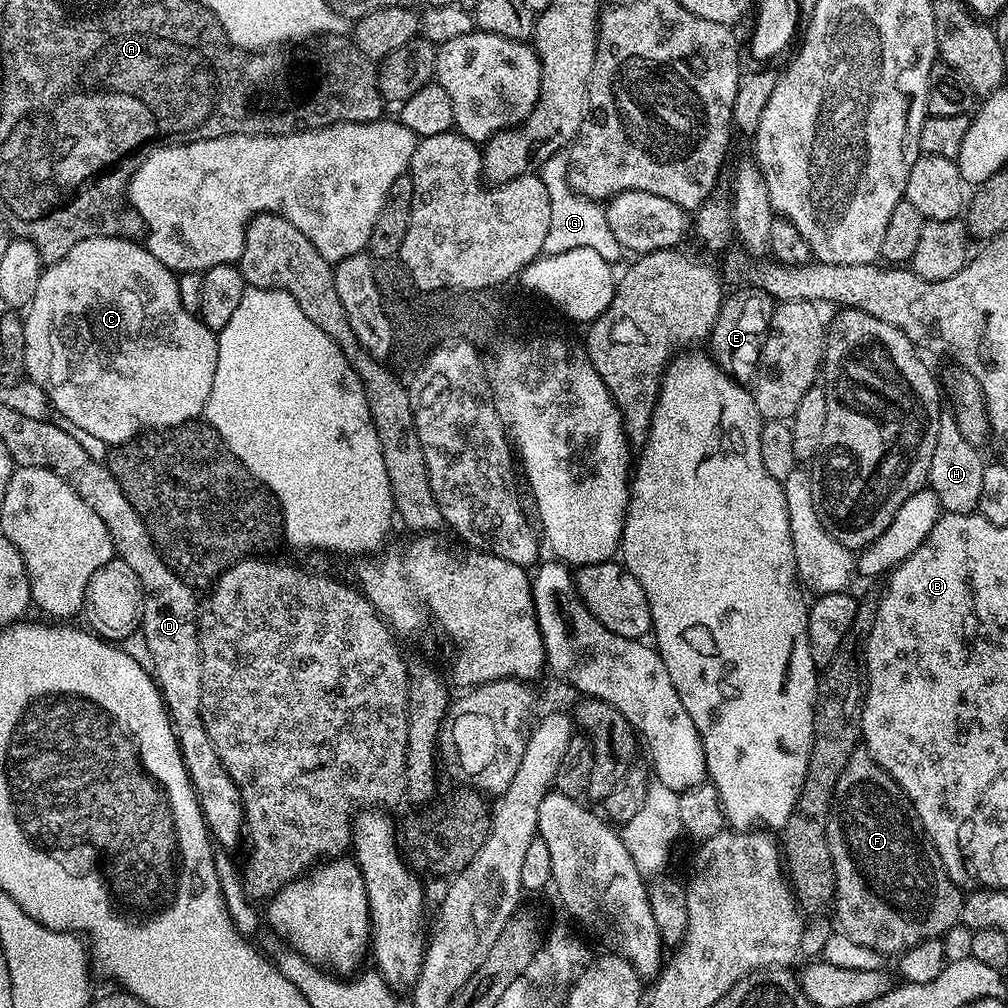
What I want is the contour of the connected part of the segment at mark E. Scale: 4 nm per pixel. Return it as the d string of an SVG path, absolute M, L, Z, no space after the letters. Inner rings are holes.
M747 286L737 292L729 291L718 310L718 318L712 327L710 355L725 374L738 383L748 386L756 379L764 337L772 324L774 301L762 288Z

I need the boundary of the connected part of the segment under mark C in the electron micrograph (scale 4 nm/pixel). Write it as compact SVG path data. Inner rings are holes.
M95 236L78 242L58 262L47 265L41 271L38 290L34 290L34 298L26 309L23 322L24 372L27 379L34 381L46 393L49 405L59 415L68 418L71 427L94 434L109 446L115 446L133 440L145 430L187 424L189 420L197 419L203 413L218 364L217 333L211 332L197 313L182 306L182 298L178 294L177 273L171 272L162 262L158 262L158 258L154 258L154 254L150 254L150 250L143 243L125 240L123 236Z

